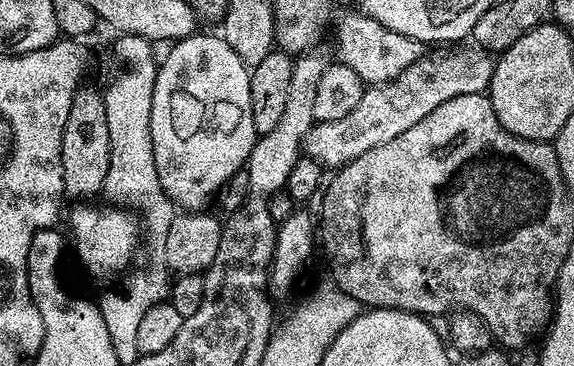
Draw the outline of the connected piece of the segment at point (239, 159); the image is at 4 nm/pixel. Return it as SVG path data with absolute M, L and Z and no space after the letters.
M197 32L191 34L189 38L179 39L173 46L176 47L164 59L162 57L159 59L156 67L156 79L152 85L150 132L154 144L154 168L158 168L158 180L162 180L164 195L172 201L173 207L184 212L204 212L209 209L208 205L211 204L212 197L215 194L217 197L228 185L228 181L245 169L250 152L254 148L258 137L254 128L254 116L250 112L250 80L248 79L250 70L249 67L242 64L242 60L238 60L238 54L234 52L234 48L230 48L230 44L226 44L226 40L222 36L216 35L215 38L212 34Z

